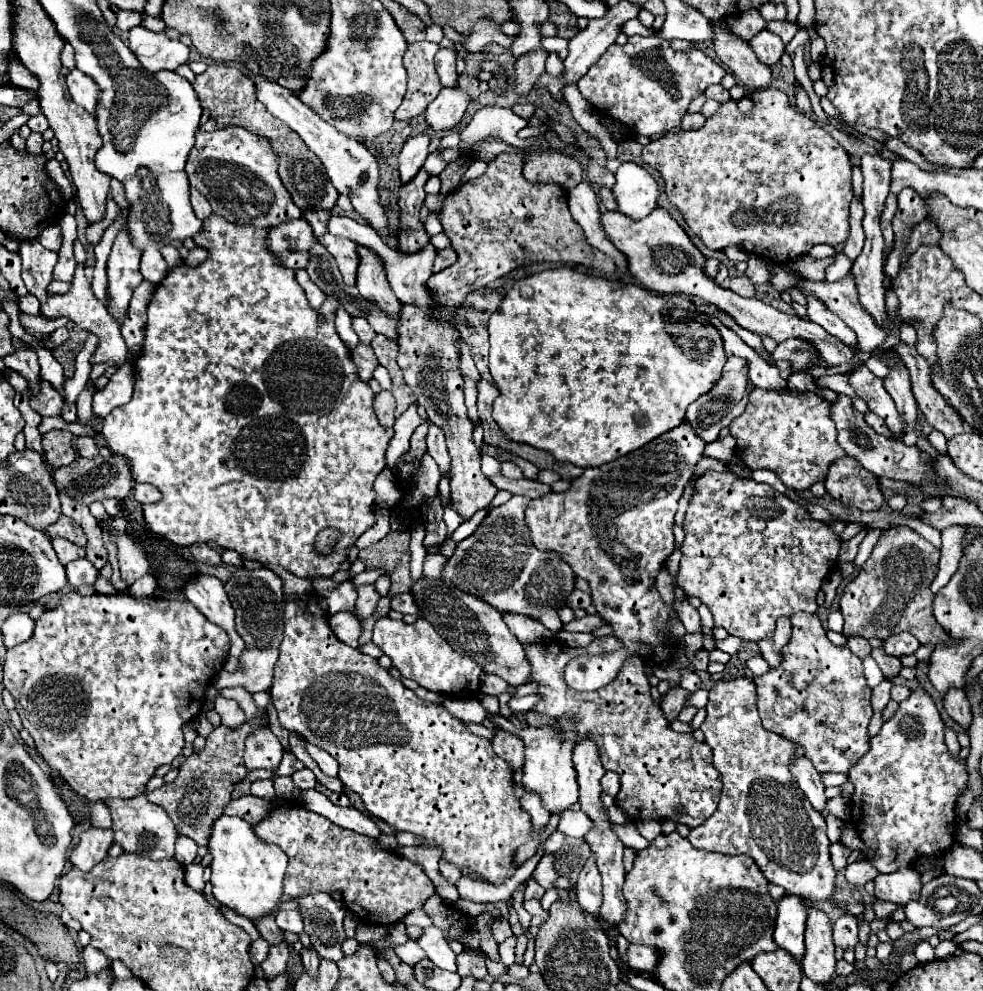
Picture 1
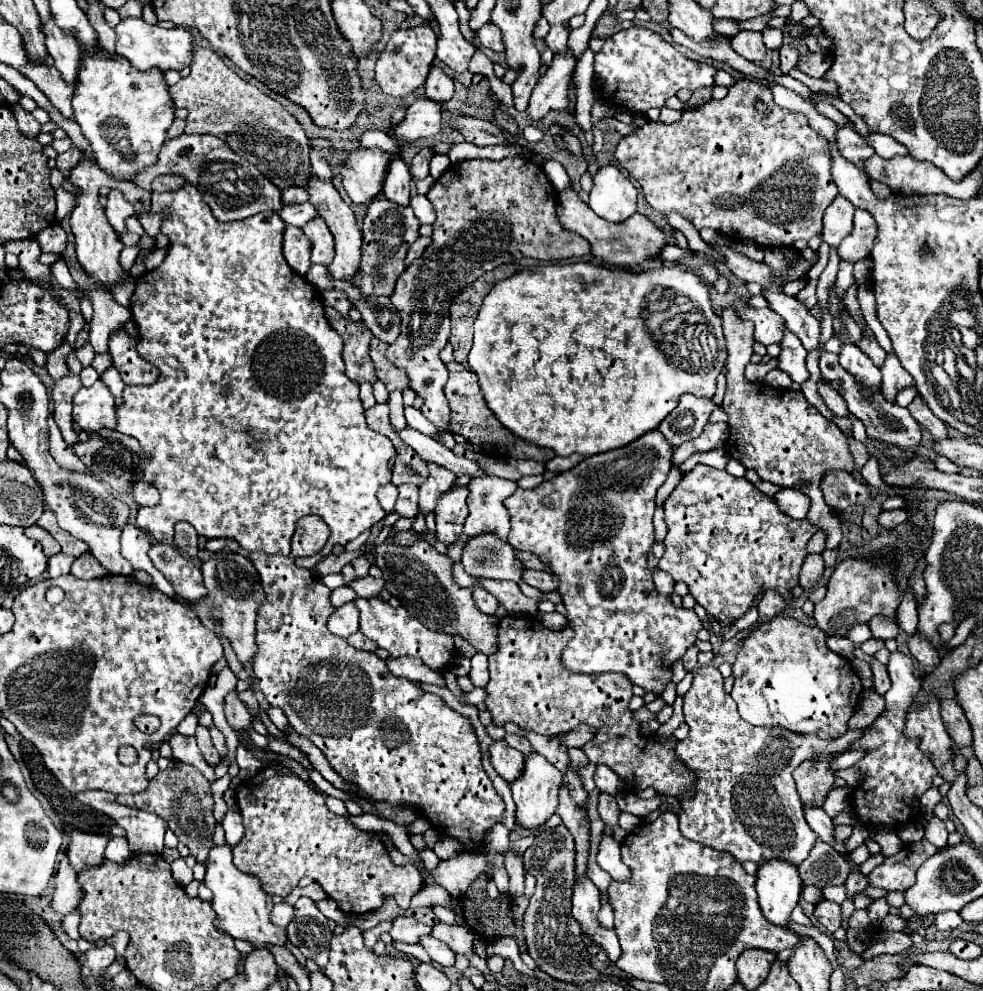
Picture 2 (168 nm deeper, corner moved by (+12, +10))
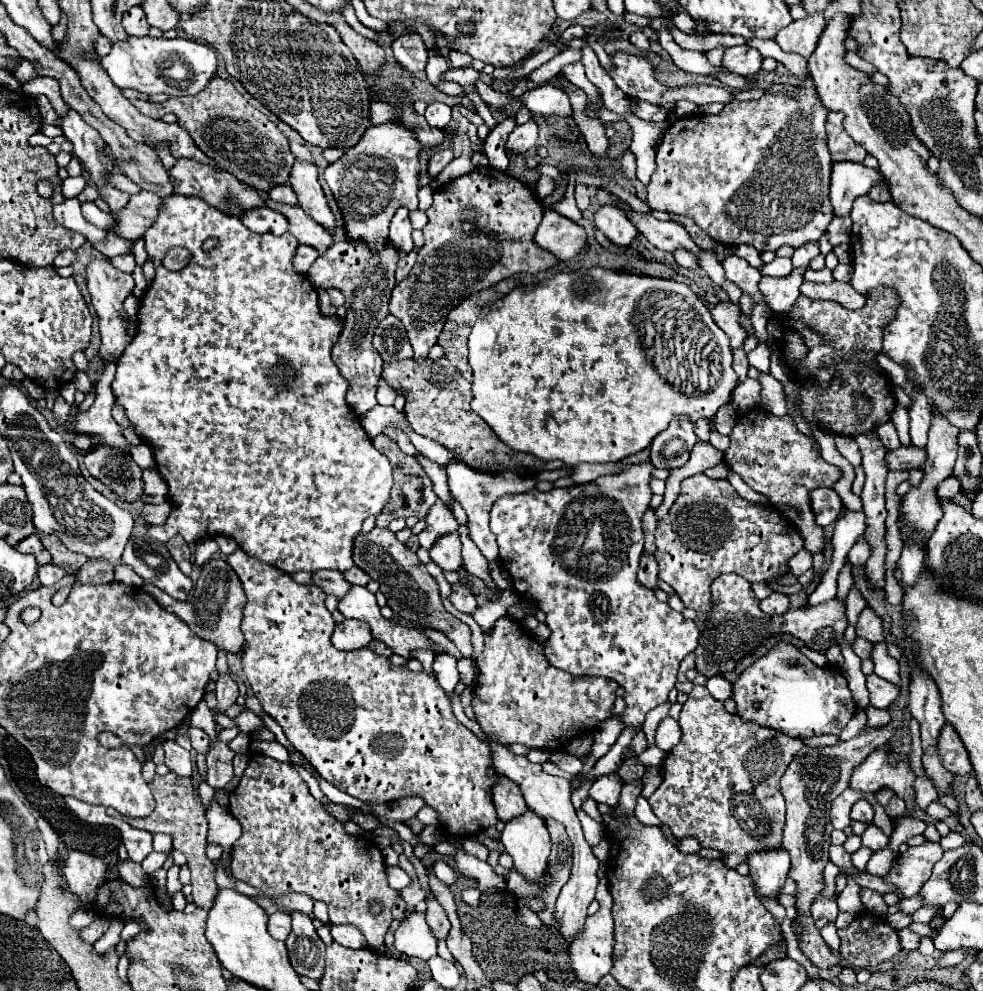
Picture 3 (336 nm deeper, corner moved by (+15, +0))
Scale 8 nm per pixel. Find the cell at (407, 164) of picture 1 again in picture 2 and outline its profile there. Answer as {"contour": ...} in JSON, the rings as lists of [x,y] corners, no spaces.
{"contour":[[[395,157],[389,165],[389,173],[385,179],[385,191],[383,195],[397,203],[397,205],[409,205],[409,195],[411,195],[411,175],[407,171],[407,165],[401,157]]]}

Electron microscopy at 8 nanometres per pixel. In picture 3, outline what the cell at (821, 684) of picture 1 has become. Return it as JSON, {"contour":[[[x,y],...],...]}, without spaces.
{"contour":[[[778,641],[764,657],[756,659],[732,683],[736,715],[760,727],[776,729],[788,737],[840,735],[854,713],[852,693],[840,667],[814,665],[796,645]]]}

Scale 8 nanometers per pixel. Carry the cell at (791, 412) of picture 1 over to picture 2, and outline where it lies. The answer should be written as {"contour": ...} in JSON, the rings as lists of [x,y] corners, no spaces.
{"contour":[[[723,307],[721,317],[729,351],[727,393],[721,405],[725,413],[729,413],[729,445],[725,445],[725,449],[745,469],[757,471],[763,481],[803,491],[811,499],[807,521],[827,535],[827,549],[835,549],[841,541],[841,523],[823,501],[819,483],[829,471],[841,469],[853,473],[855,461],[849,441],[835,423],[827,421],[813,405],[807,403],[801,391],[773,389],[767,383],[749,383],[744,371],[754,354],[751,351],[753,325],[739,319],[733,307]]]}

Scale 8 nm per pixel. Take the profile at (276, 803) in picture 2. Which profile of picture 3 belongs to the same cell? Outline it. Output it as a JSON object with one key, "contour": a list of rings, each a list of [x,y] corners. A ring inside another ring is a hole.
{"contour":[[[252,755],[238,787],[230,793],[230,813],[242,825],[242,837],[232,847],[236,879],[260,889],[264,899],[304,893],[314,901],[324,901],[332,925],[358,927],[372,949],[384,945],[392,907],[402,897],[386,881],[380,849],[348,835],[344,825],[310,795],[308,785],[290,763]],[[372,901],[380,903],[378,913],[370,913]]]}

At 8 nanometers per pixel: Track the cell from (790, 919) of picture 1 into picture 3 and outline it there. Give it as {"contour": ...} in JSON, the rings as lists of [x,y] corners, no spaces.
{"contour":[[[784,849],[760,851],[748,857],[750,877],[756,887],[756,895],[764,899],[778,899],[790,871],[790,857]]]}

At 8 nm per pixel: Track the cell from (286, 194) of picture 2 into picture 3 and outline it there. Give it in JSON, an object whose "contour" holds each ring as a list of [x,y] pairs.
{"contour":[[[282,185],[282,187],[274,187],[270,193],[268,193],[276,203],[288,203],[288,205],[298,205],[298,199],[296,199],[296,193],[292,191],[290,185]]]}

